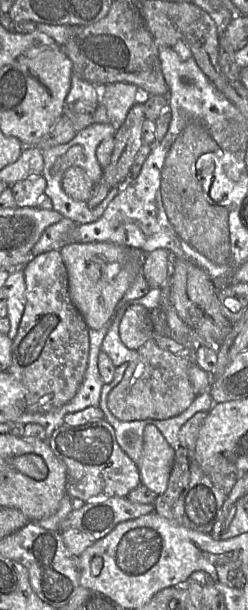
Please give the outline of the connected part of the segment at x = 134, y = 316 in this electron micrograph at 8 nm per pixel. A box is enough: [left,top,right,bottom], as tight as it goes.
[119,304,153,350]

